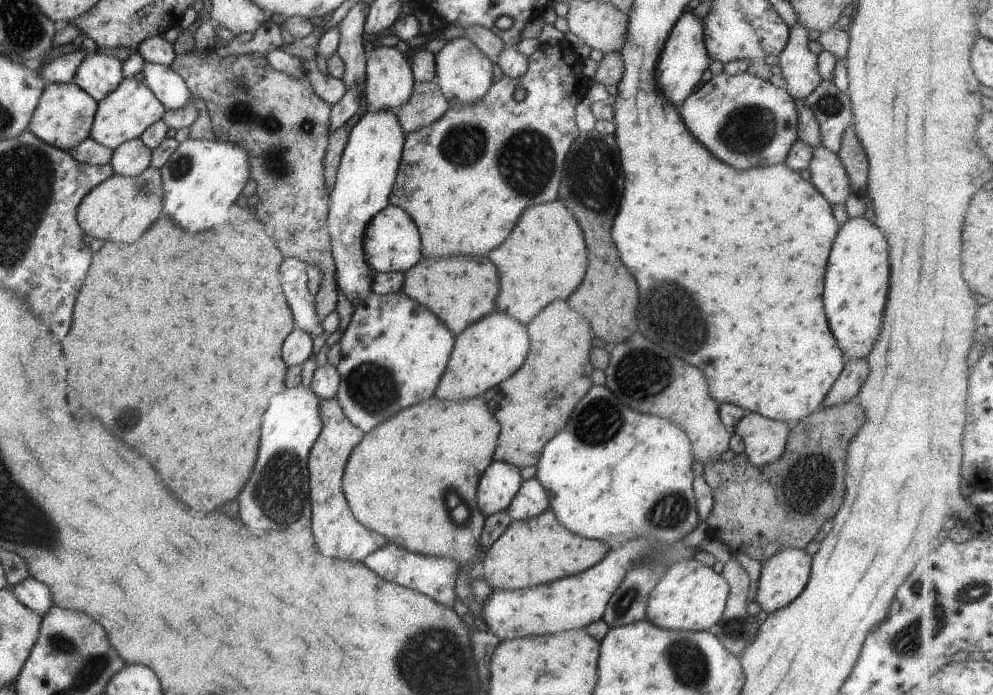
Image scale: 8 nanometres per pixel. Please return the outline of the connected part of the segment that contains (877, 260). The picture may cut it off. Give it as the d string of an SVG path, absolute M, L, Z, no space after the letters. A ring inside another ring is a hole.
M865 217L848 218L835 235L827 270L823 306L831 334L843 351L844 360L865 358L881 328L881 312L889 286L887 242L881 230Z

